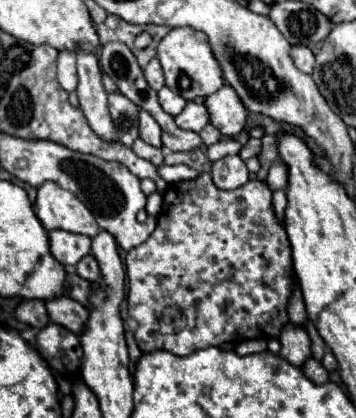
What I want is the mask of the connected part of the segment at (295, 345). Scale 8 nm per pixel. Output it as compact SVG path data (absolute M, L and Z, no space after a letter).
M292 322L284 324L280 334L280 356L288 360L294 366L302 366L310 358L310 338L302 326L296 326Z

